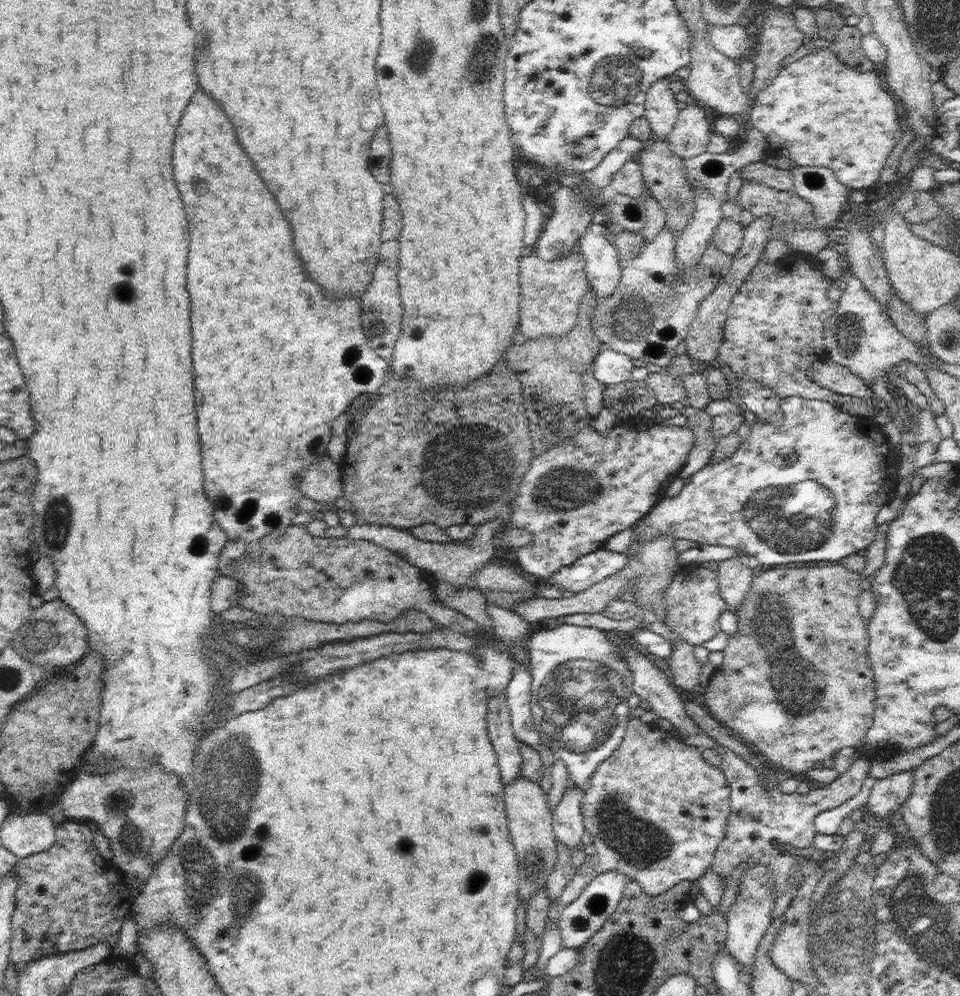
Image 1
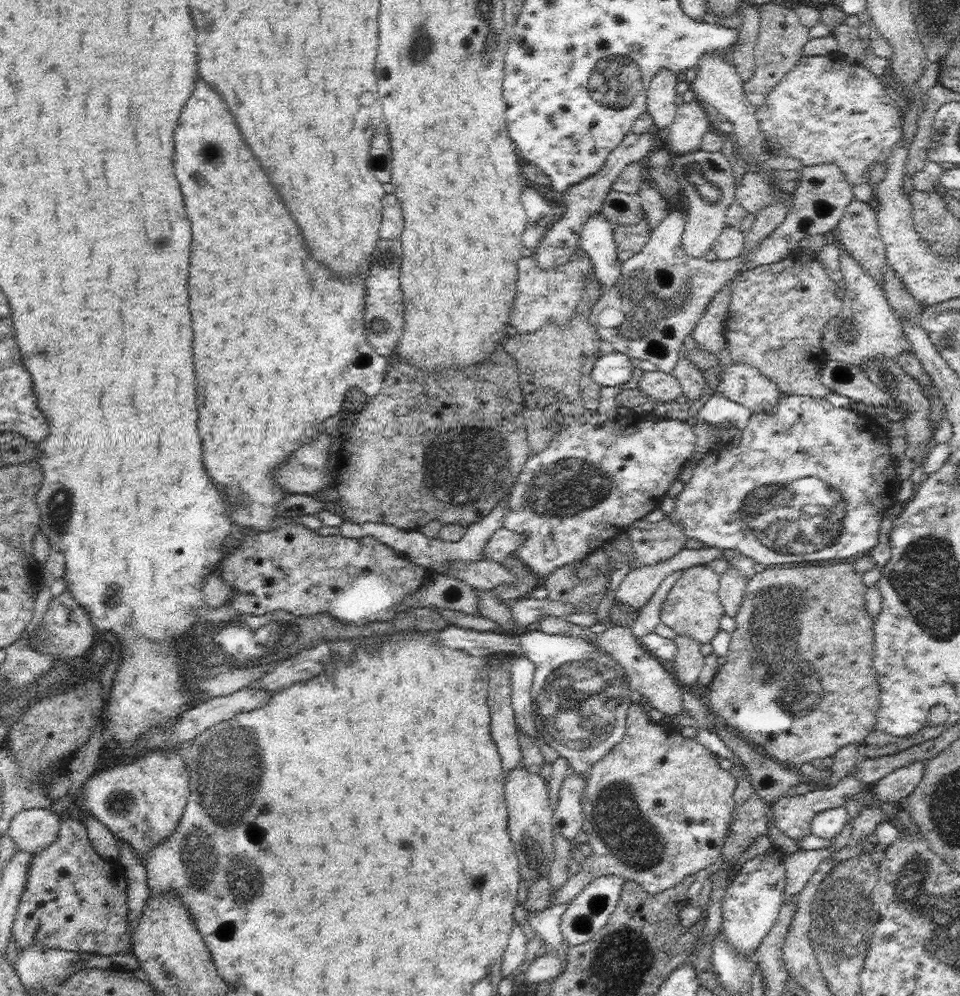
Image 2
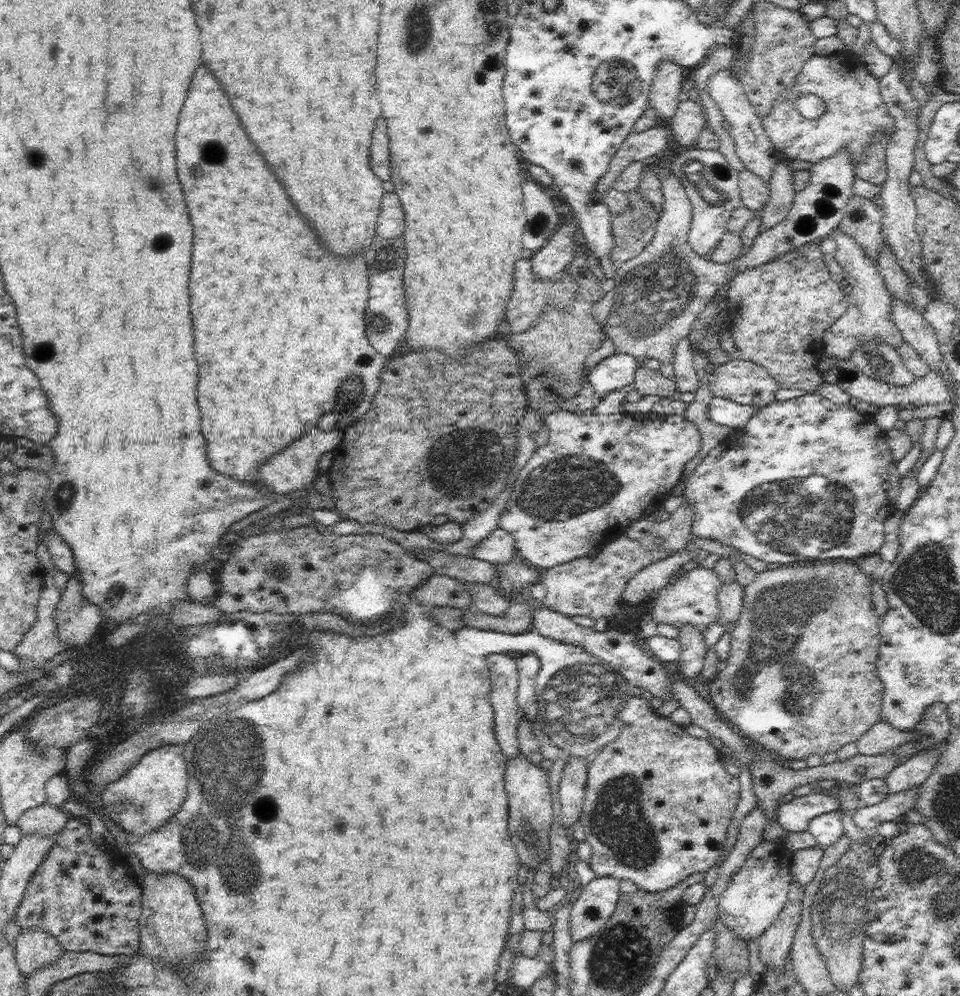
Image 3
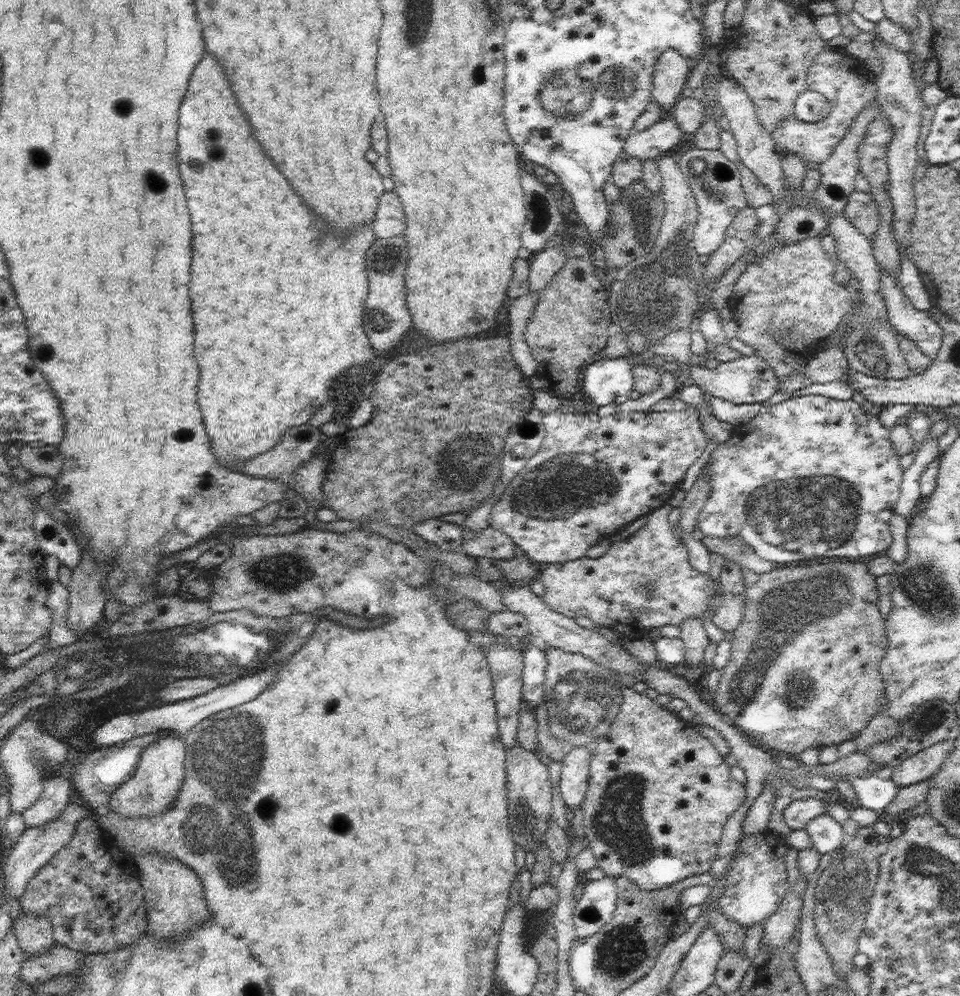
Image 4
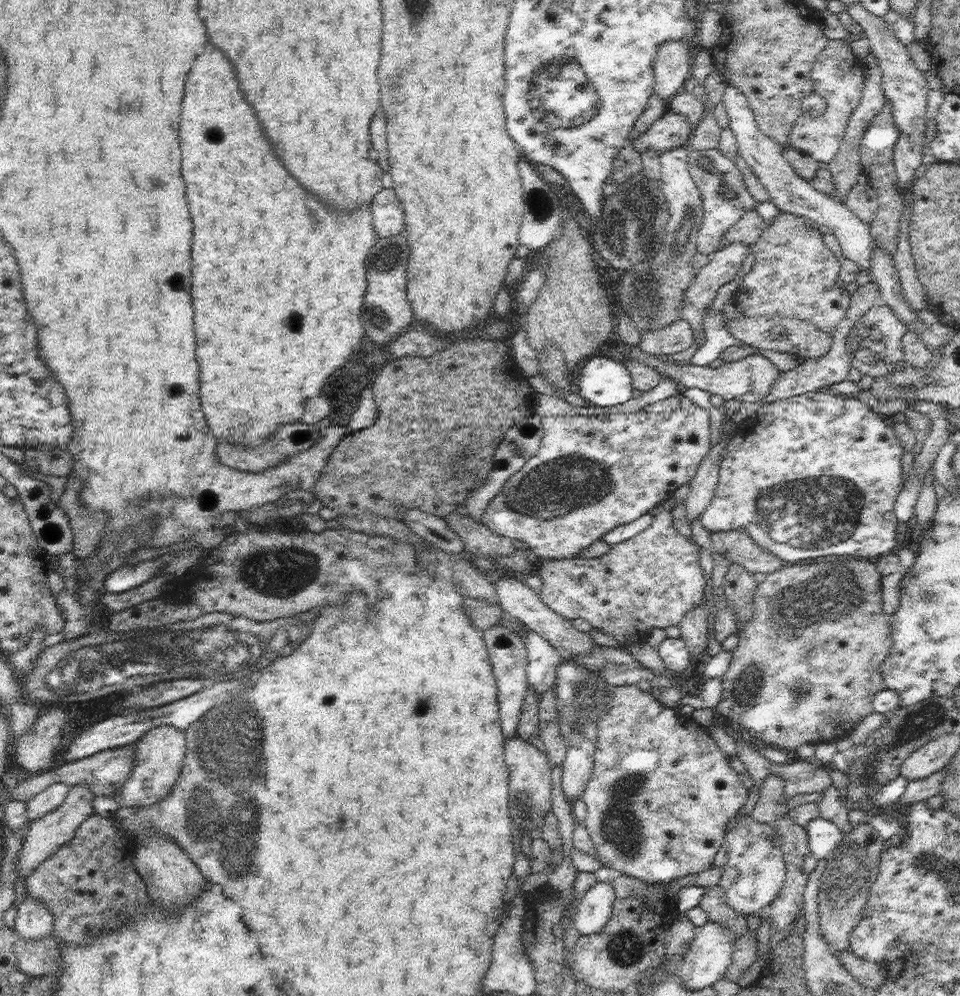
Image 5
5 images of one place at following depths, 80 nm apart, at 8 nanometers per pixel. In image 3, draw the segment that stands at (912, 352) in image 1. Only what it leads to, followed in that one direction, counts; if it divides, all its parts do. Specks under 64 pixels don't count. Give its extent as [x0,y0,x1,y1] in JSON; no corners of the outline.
[824,226,904,361]

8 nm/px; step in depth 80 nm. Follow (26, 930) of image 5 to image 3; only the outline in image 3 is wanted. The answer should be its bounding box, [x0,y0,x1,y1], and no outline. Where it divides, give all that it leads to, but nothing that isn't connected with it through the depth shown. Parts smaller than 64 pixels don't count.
[15,928,65,977]

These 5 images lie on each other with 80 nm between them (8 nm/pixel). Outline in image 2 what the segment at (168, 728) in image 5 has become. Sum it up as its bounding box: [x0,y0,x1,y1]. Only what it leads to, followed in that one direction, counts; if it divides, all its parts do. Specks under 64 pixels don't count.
[71,747,190,864]

